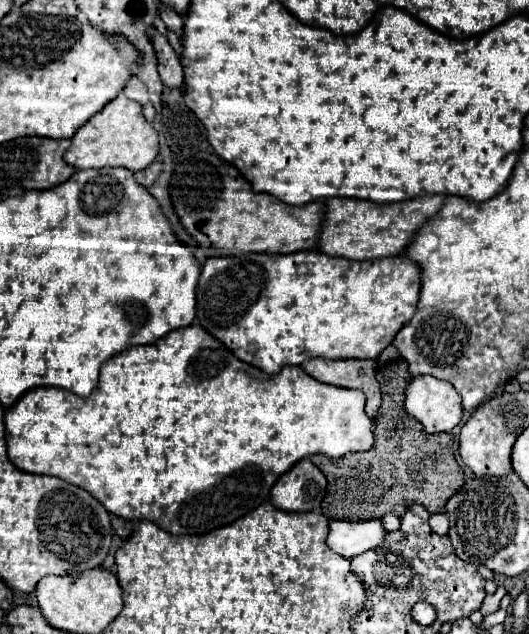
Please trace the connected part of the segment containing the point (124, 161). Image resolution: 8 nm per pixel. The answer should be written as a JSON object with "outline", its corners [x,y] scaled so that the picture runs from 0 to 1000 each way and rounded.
{"outline":[[[234,148],[204,161],[193,177],[178,180],[140,215],[136,230],[121,243],[121,252],[144,268],[155,265],[197,265],[197,262],[234,262],[250,271],[280,265],[299,249],[299,211],[287,196],[272,186],[268,167]]]}

